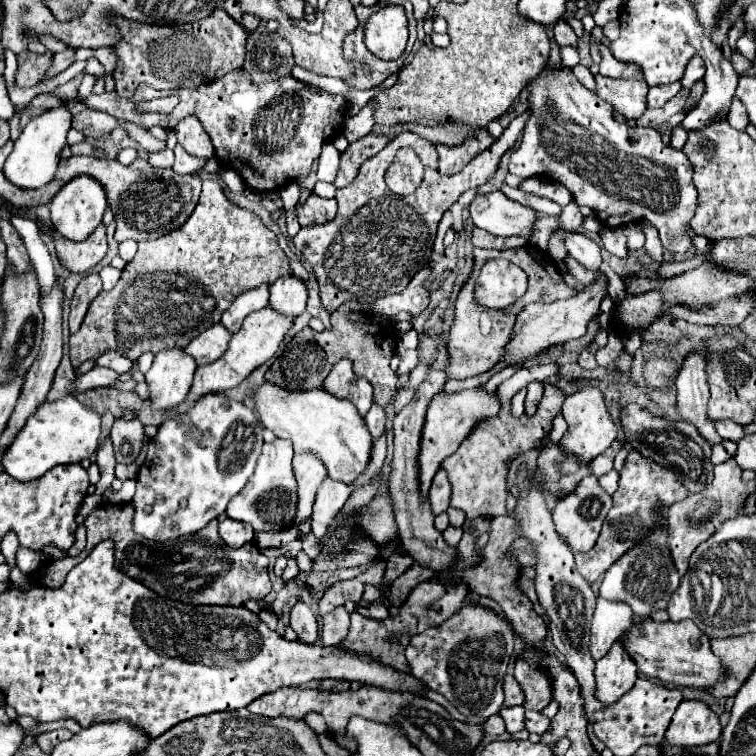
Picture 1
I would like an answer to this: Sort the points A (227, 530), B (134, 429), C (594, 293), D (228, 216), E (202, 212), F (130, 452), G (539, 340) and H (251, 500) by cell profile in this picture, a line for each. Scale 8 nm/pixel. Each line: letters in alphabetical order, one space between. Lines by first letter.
A
B F
C G
D E
H

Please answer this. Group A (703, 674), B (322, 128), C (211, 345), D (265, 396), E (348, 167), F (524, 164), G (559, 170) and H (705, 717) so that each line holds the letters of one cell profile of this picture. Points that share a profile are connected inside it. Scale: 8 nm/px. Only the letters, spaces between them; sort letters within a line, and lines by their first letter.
A
B
C
D
E
F G
H

